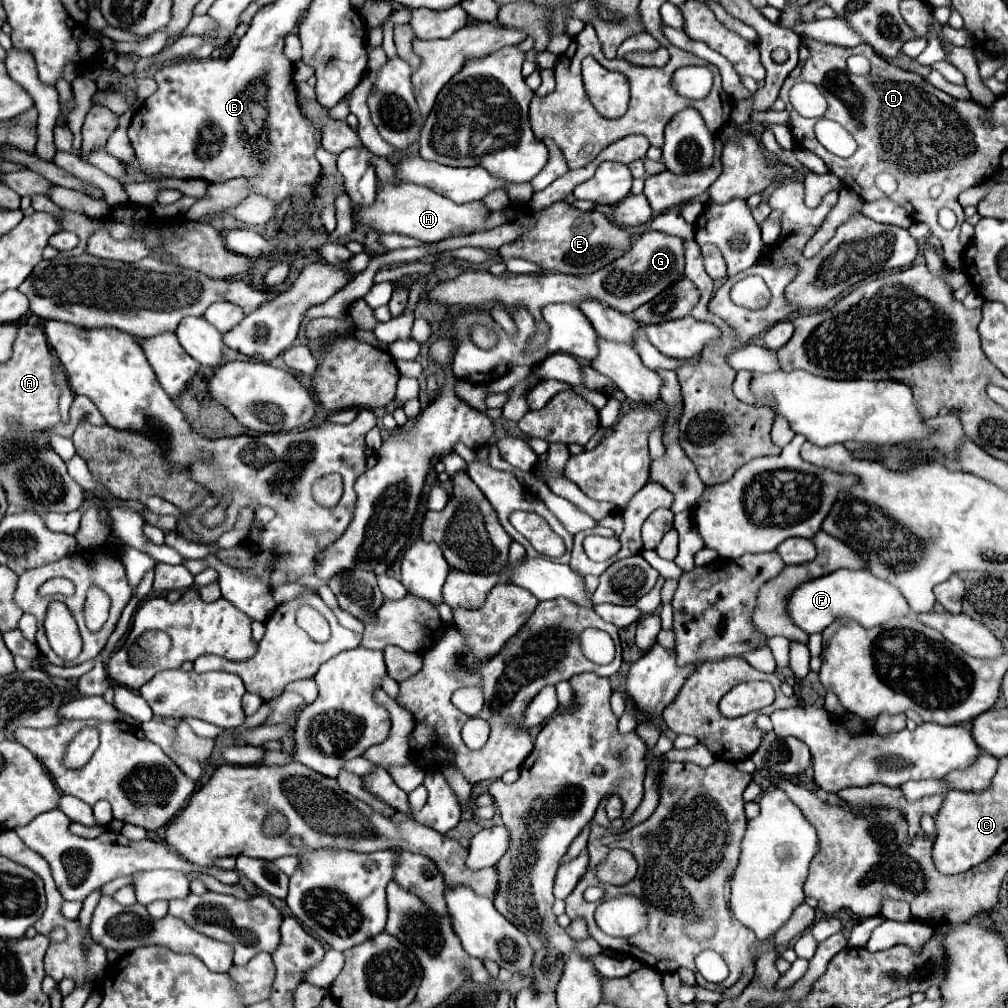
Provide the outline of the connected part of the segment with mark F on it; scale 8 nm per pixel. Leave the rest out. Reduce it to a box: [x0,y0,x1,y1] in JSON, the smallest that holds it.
[785,570,909,634]

